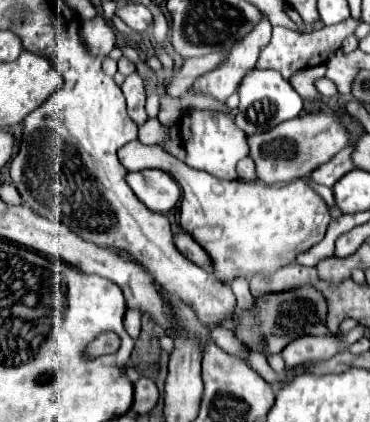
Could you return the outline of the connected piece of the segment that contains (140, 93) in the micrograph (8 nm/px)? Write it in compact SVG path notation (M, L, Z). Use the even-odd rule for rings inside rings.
M131 73L125 83L121 85L123 93L127 97L127 107L129 107L129 117L137 123L143 125L147 121L145 113L145 91L143 91L143 79L139 73Z

